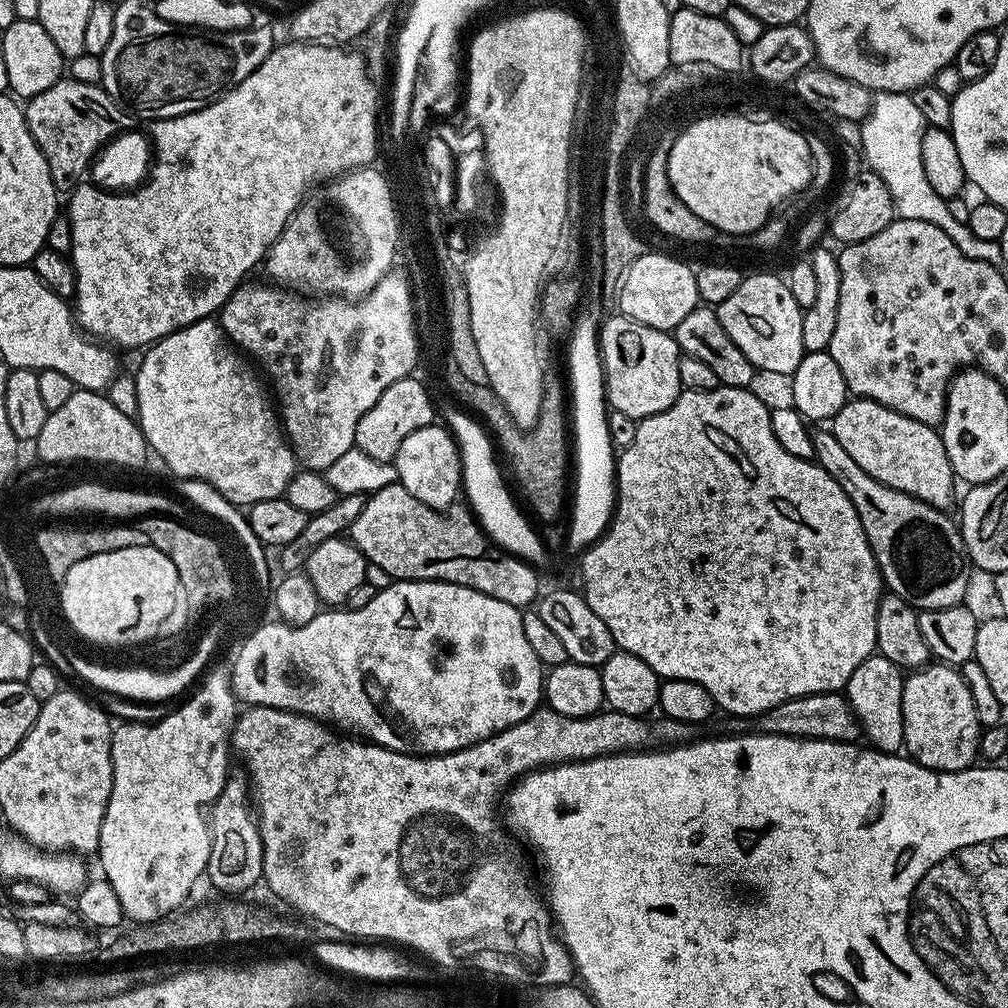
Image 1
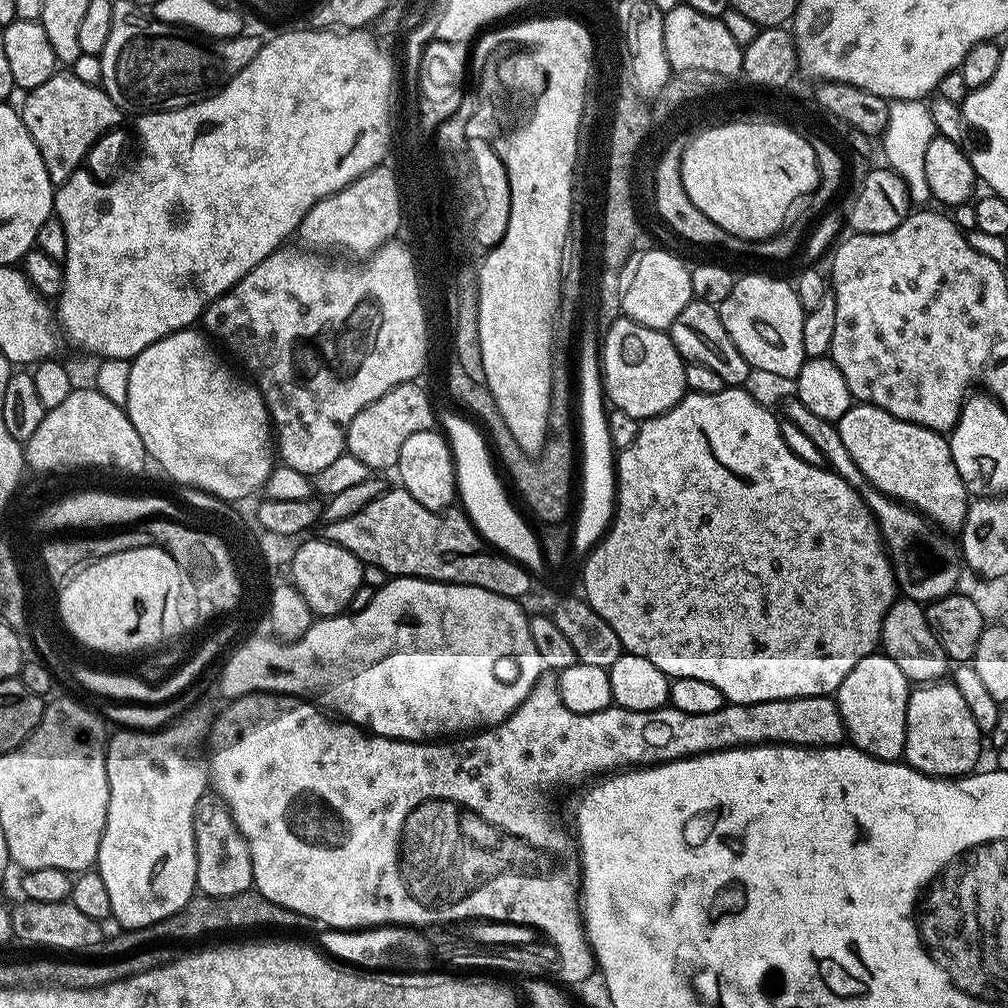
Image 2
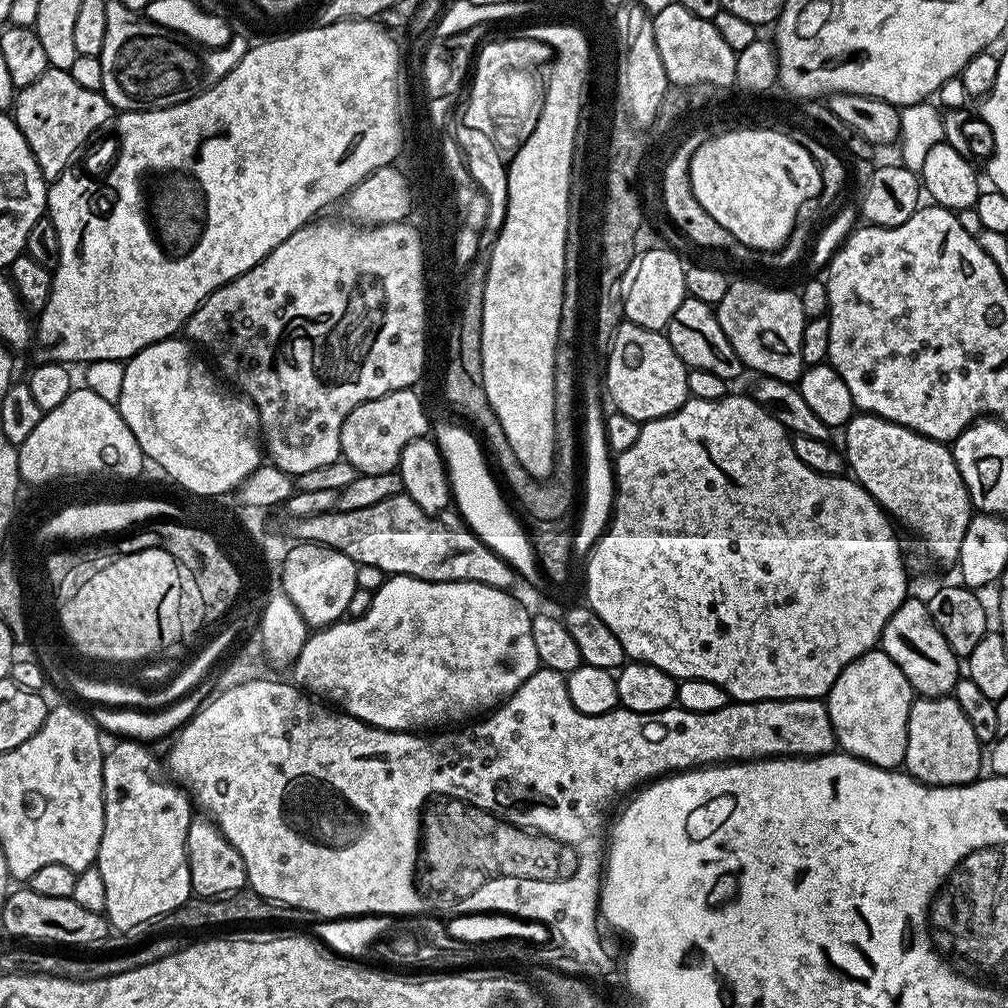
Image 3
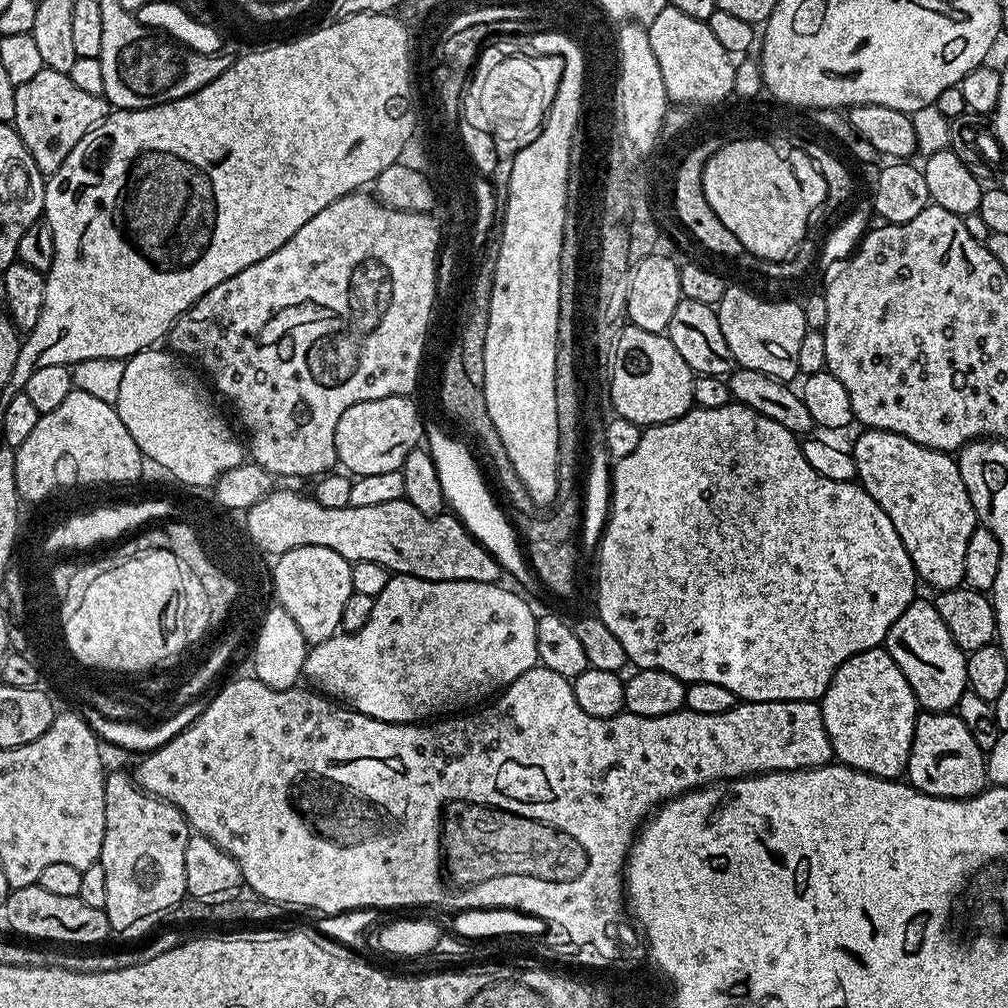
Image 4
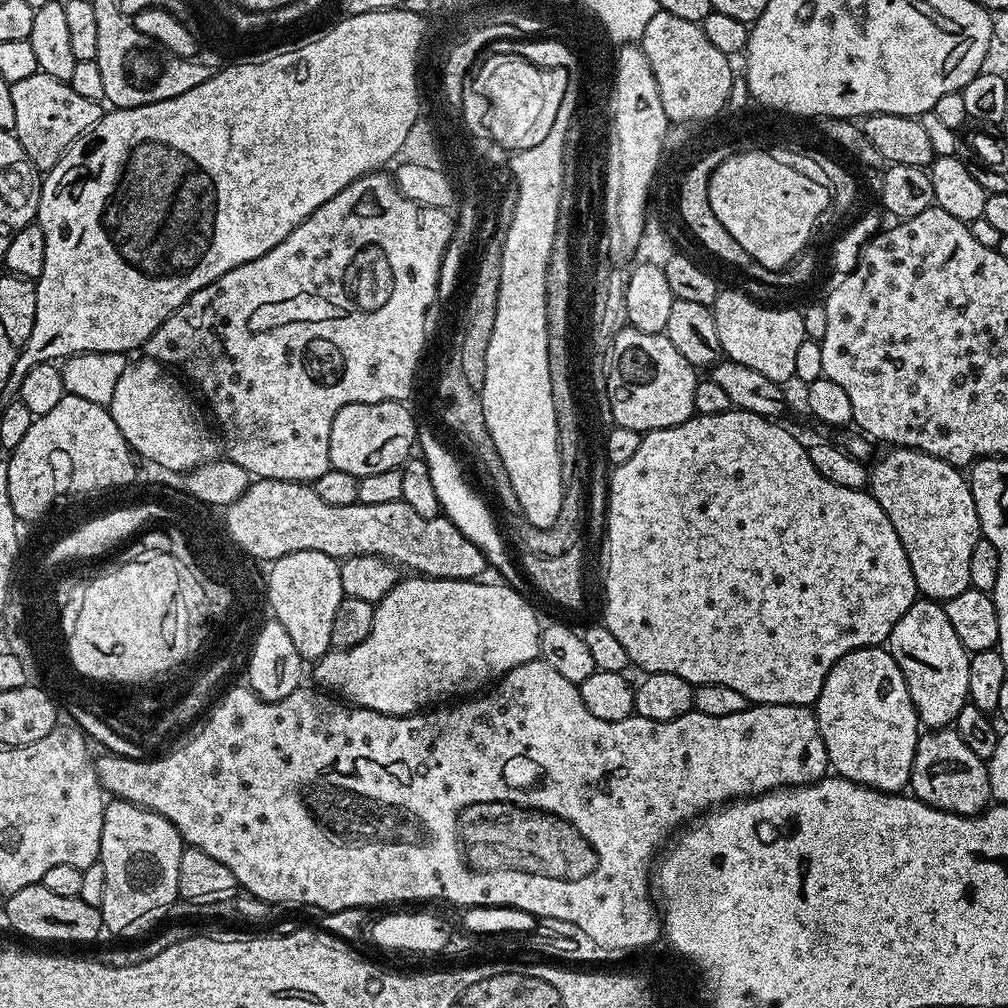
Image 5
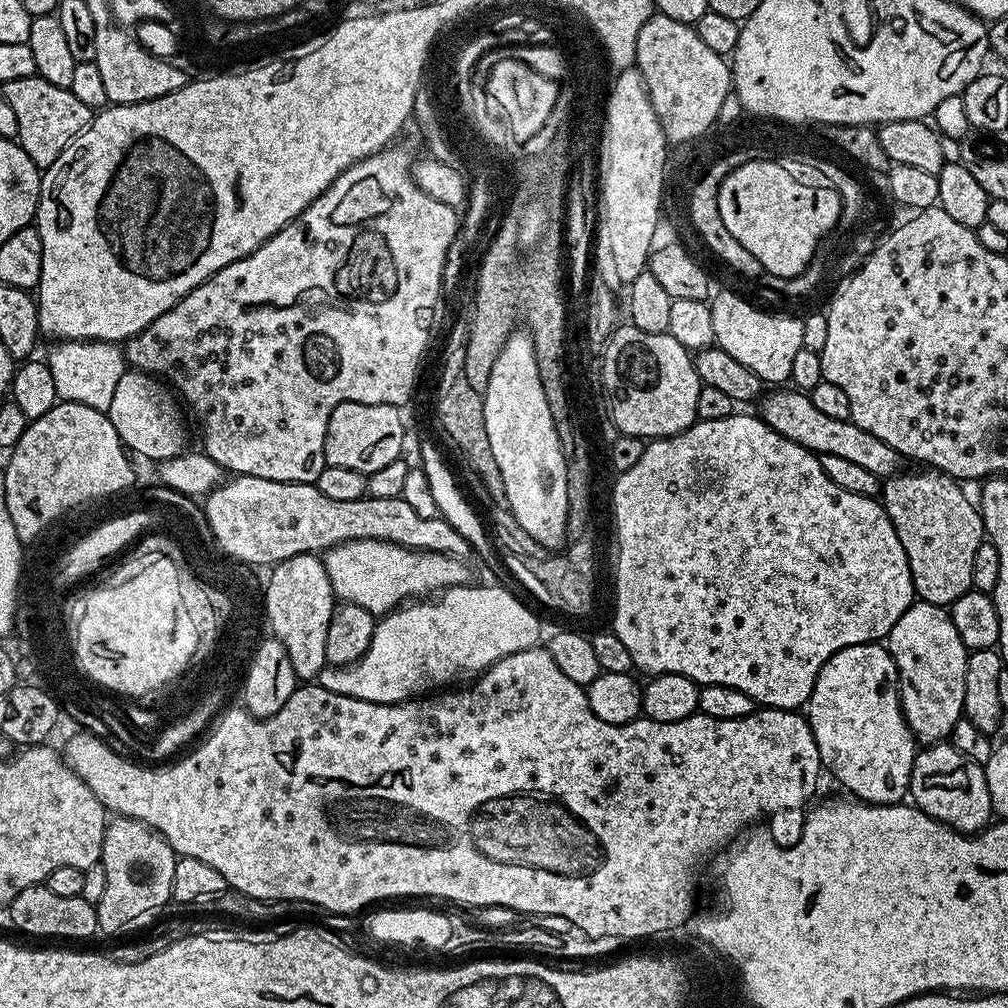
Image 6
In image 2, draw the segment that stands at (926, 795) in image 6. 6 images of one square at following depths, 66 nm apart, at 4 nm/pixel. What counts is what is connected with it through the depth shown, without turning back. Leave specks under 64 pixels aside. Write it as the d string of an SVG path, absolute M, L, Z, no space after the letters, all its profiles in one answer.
M924 682L913 687L908 693L908 713L906 714L906 742L903 759L920 772L928 776L941 778L959 778L977 771L980 760L980 739L982 733L966 706L966 698L958 694L958 686L951 682Z

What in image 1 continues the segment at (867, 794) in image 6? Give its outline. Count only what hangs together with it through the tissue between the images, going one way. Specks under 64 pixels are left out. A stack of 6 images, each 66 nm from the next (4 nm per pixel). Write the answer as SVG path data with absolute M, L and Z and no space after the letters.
M873 654L860 663L850 674L846 685L848 704L854 710L867 743L878 752L899 753L904 748L904 723L902 722L902 690L905 673L886 657Z

